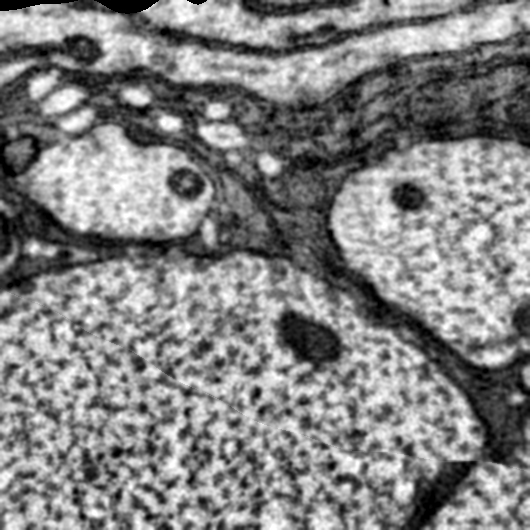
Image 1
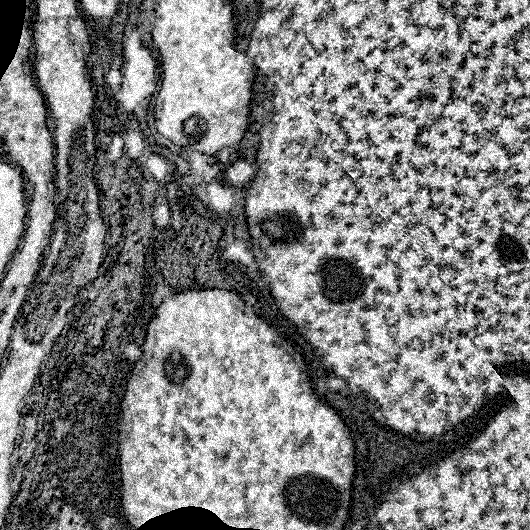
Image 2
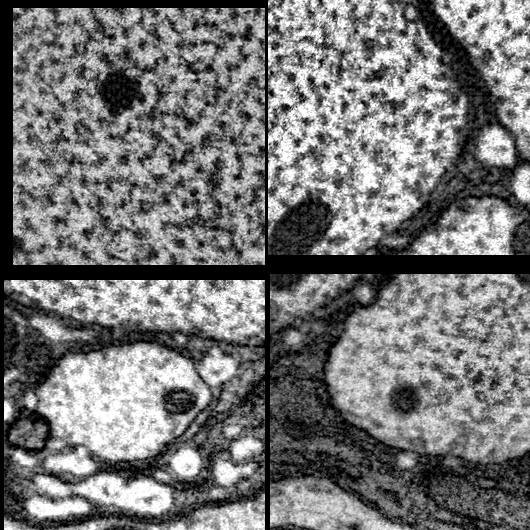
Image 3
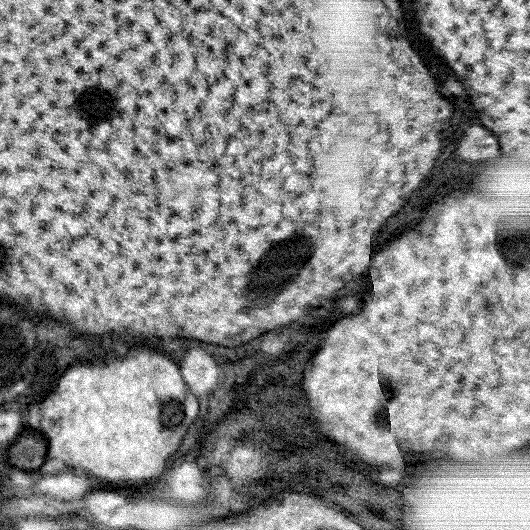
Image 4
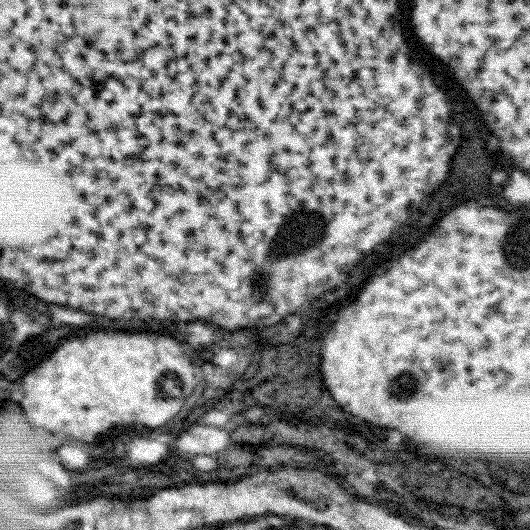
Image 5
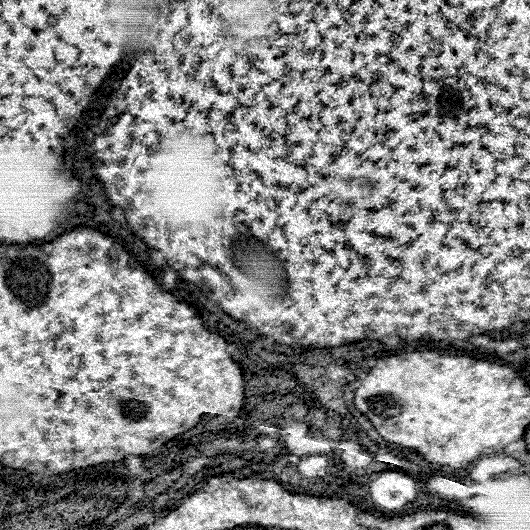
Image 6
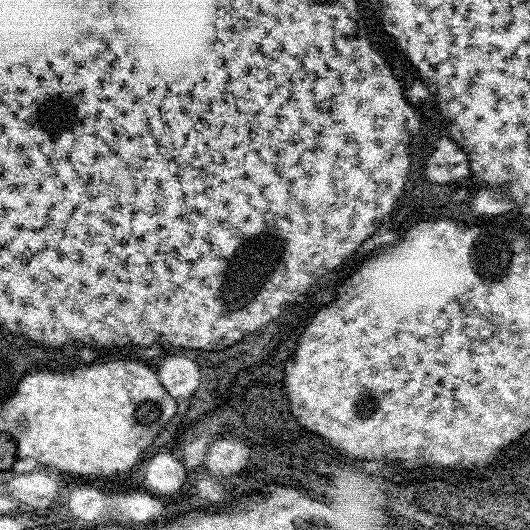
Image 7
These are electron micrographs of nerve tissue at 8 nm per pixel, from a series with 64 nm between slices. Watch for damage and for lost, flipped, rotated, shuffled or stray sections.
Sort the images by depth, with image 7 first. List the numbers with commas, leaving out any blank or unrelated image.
7, 4, 3, 6, 1, 5, 2

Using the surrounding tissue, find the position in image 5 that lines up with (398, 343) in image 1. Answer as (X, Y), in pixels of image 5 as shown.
(382, 232)

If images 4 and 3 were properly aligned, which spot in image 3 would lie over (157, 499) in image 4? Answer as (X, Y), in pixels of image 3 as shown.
(160, 480)

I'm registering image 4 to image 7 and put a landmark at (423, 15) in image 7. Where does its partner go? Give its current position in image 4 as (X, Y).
(460, 18)

